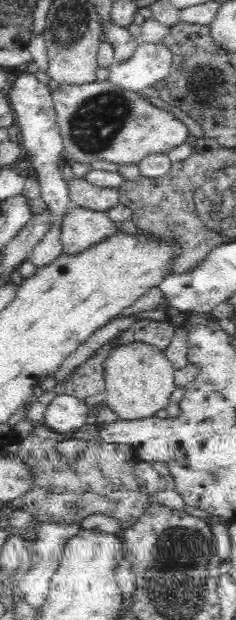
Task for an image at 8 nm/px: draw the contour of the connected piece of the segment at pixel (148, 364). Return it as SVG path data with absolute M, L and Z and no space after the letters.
M132 341L115 346L102 361L103 377L106 389L105 406L119 415L121 420L138 420L153 416L159 409L165 409L170 403L169 398L173 393L173 374L176 369L169 361L165 352L149 343Z

